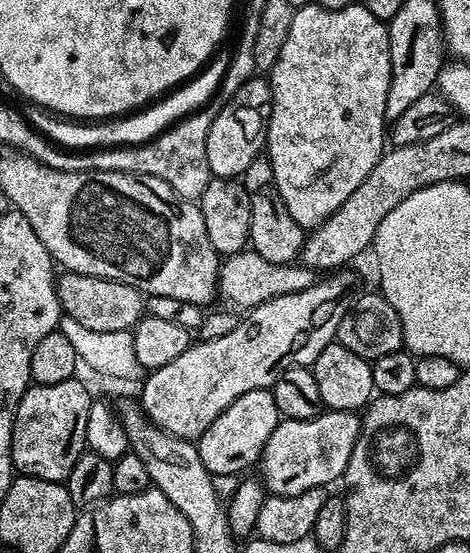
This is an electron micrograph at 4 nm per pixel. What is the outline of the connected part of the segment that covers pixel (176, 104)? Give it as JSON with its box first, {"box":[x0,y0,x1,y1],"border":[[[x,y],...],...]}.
{"box":[34,57,228,148],"border":[[[212,57],[211,61],[198,74],[188,78],[186,82],[170,91],[166,96],[160,97],[146,108],[140,109],[138,112],[128,113],[118,120],[103,120],[98,124],[80,124],[75,120],[60,120],[50,113],[39,112],[39,115],[35,118],[36,123],[34,122],[34,125],[52,143],[63,148],[118,148],[124,144],[149,142],[167,127],[184,118],[186,114],[191,114],[194,110],[201,109],[214,96],[225,76],[228,64],[226,57],[219,57]]]}

